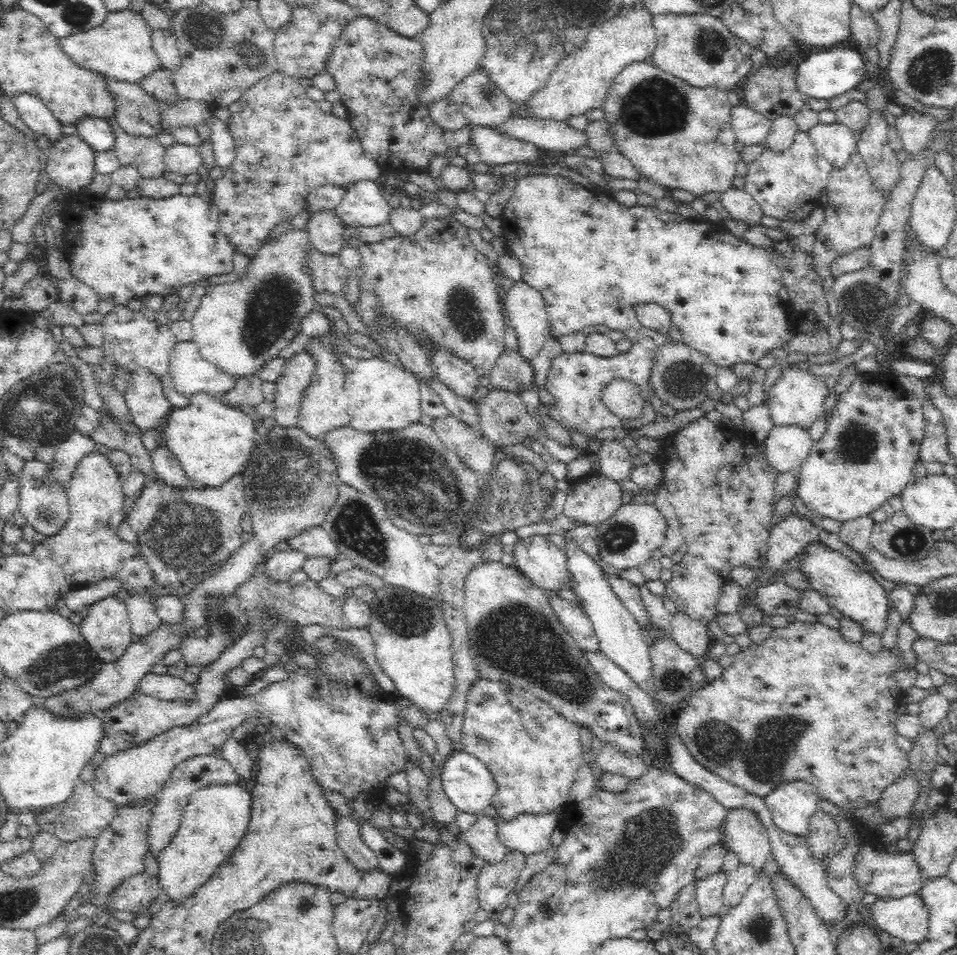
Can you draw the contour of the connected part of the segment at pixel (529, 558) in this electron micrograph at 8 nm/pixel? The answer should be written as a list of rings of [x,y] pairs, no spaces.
[[[547,535],[518,540],[511,554],[512,566],[545,592],[568,588],[570,573],[566,553],[554,546]]]

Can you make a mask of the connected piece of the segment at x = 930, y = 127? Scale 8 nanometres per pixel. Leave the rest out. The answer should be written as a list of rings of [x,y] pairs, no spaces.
[[[905,108],[902,116],[890,118],[898,139],[903,144],[904,150],[911,156],[923,151],[929,142],[929,135],[939,124],[934,116],[920,113],[914,108]]]

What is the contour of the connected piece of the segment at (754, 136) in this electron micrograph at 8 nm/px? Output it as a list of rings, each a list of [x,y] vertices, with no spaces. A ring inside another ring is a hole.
[[[743,103],[733,106],[730,116],[738,143],[746,146],[760,146],[766,143],[772,125],[769,118]]]

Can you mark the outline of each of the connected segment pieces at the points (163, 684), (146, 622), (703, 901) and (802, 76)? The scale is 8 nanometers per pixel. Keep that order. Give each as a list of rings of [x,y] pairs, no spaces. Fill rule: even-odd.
[[[148,673],[139,680],[139,688],[148,696],[158,697],[160,700],[196,702],[198,700],[198,689],[196,685],[187,684],[178,676],[169,674]]]
[[[134,594],[126,597],[127,614],[132,625],[132,634],[146,637],[154,632],[163,621],[157,614],[158,596],[144,596],[144,594]]]
[[[721,871],[704,880],[695,881],[694,896],[698,903],[702,918],[717,915],[724,903],[723,888],[727,881],[727,873]]]
[[[845,44],[825,52],[814,52],[804,62],[798,64],[795,72],[795,89],[807,100],[828,100],[840,96],[848,90],[858,89],[866,85],[864,60],[850,44]]]

